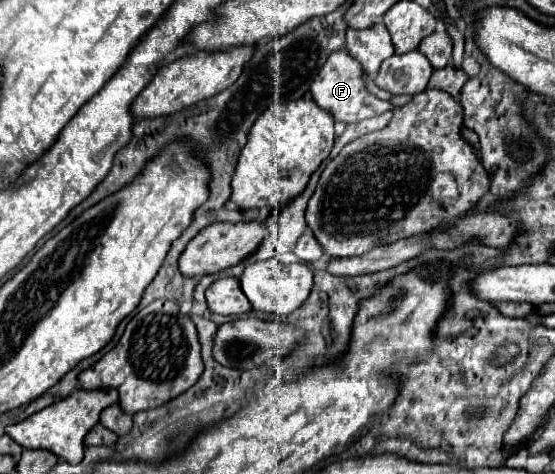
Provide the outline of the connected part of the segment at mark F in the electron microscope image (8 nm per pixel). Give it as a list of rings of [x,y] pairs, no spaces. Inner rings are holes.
[[[345,50],[333,52],[327,62],[323,64],[323,68],[319,70],[315,82],[311,84],[311,96],[317,102],[319,108],[327,110],[329,114],[333,114],[333,118],[337,122],[345,122],[345,124],[357,124],[361,120],[373,118],[383,114],[385,110],[391,110],[393,106],[385,100],[379,100],[377,96],[369,94],[365,90],[363,84],[363,70],[359,68],[359,62],[355,62]]]

